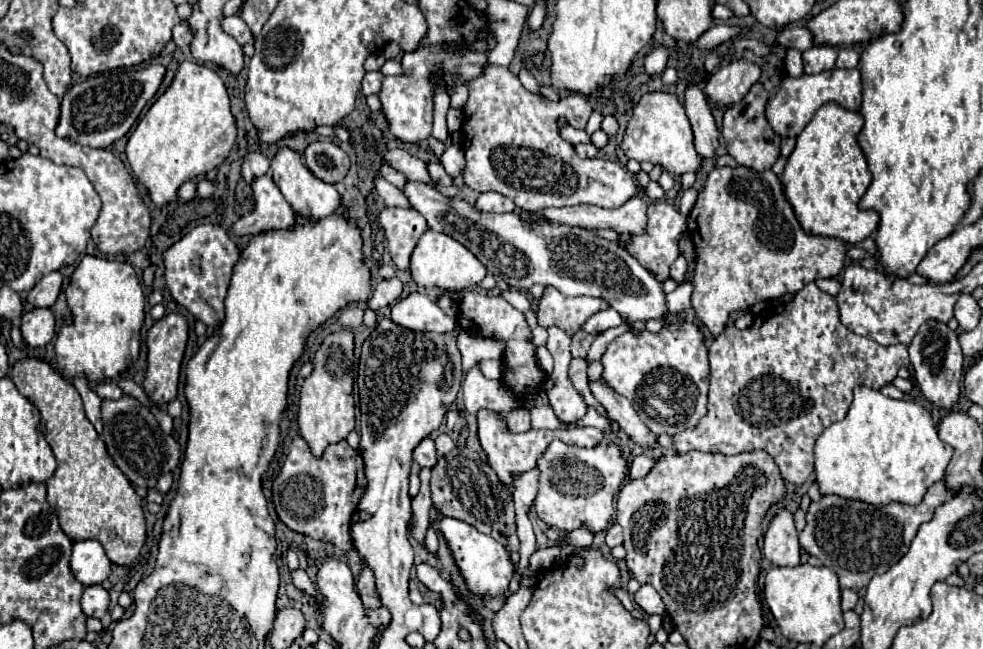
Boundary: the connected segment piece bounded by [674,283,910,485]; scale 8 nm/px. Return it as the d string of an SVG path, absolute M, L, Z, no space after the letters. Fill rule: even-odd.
M808 283L782 309L766 309L764 313L756 315L754 323L744 331L730 325L712 341L708 415L700 421L700 427L674 435L676 451L686 453L696 449L704 453L738 455L744 451L766 449L776 459L784 479L802 485L814 471L816 439L828 425L844 419L852 403L852 389L856 385L880 389L896 377L900 367L910 367L906 345L898 343L884 347L872 339L848 331L840 323L836 299L820 291L816 283Z

